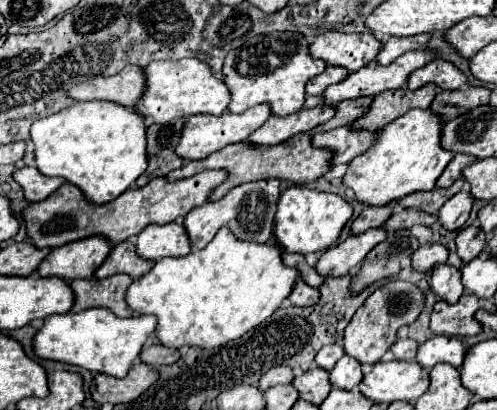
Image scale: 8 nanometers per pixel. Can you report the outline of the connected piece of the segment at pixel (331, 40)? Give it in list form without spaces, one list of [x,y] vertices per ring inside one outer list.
[[[328,31],[318,35],[308,47],[308,53],[314,59],[322,59],[326,65],[344,67],[350,73],[374,61],[378,51],[380,51],[380,41],[374,39],[374,35],[368,31],[356,35]]]

